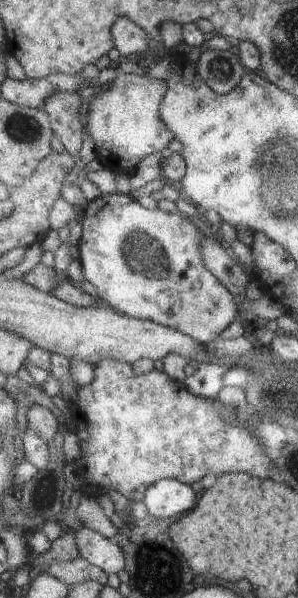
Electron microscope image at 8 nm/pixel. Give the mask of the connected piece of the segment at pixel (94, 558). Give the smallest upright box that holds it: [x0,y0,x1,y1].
[75,526,126,574]

